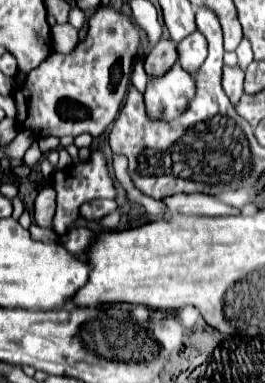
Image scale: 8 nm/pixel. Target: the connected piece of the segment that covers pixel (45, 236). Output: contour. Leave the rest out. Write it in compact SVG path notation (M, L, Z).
M31 224L29 232L31 232L37 240L41 240L41 242L53 242L53 240L57 240L57 238L59 238L53 230L43 230L43 228L39 228L37 224Z

